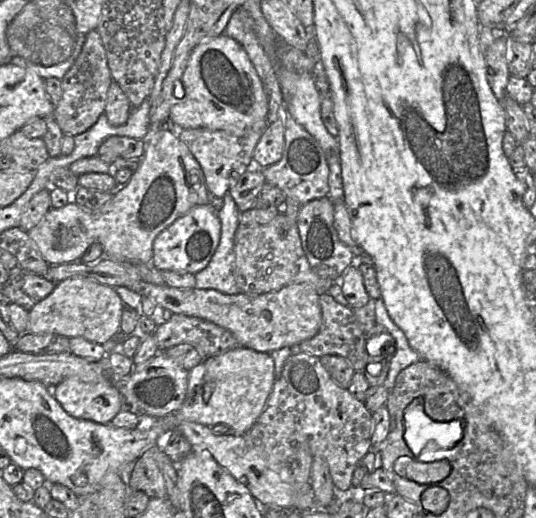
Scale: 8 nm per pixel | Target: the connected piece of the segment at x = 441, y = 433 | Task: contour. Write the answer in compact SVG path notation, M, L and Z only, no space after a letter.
M414 398L405 408L403 414L404 439L410 450L418 456L430 441L437 443L439 449L452 449L463 438L463 428L460 421L437 422L425 413L424 398Z

